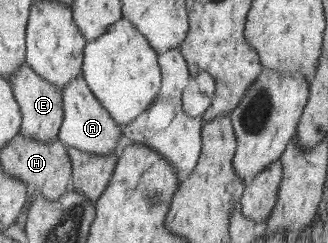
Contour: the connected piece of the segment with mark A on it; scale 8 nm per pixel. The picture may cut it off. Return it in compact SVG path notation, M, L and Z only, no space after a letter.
M84 74L69 82L63 89L64 94L64 122L60 129L60 140L69 148L76 147L97 155L115 154L121 150L127 140L123 127L113 119L109 110L91 91Z

